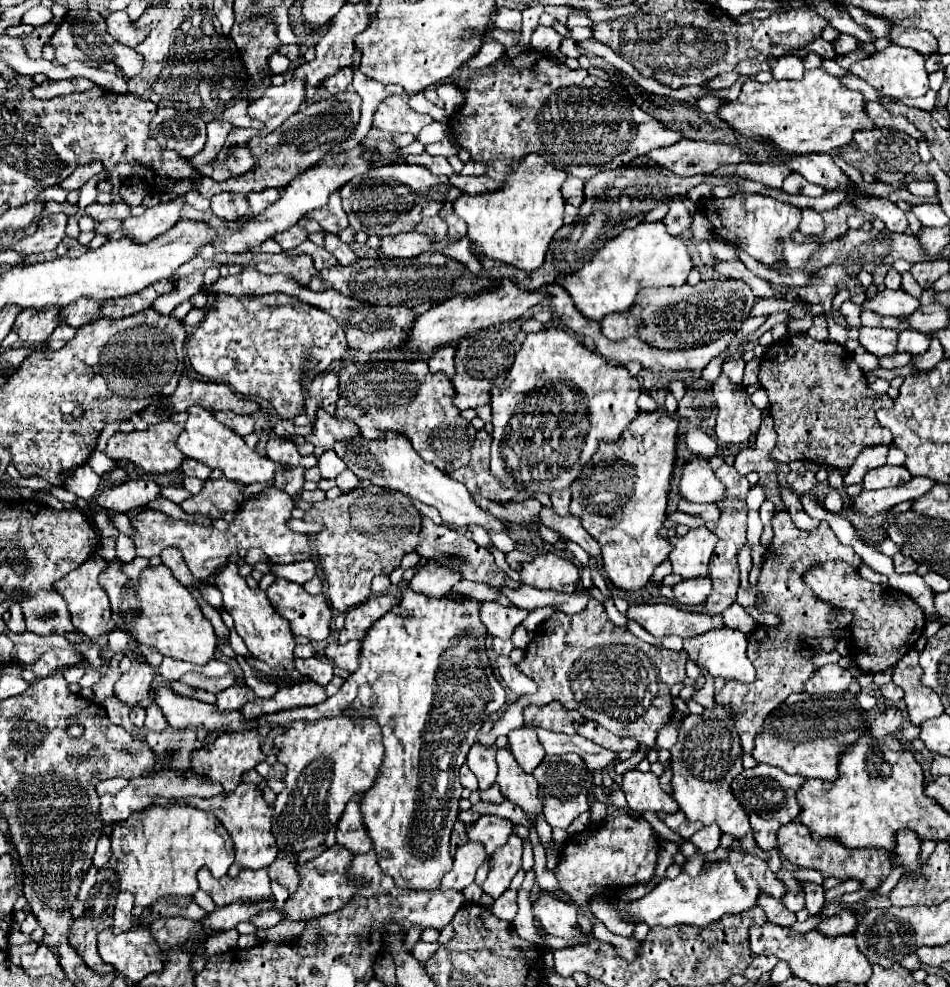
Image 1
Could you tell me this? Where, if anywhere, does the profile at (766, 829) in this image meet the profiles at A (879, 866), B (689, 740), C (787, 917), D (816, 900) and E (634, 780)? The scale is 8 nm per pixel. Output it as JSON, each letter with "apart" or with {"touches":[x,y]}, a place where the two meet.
{"A":{"touches":[776,835]},"B":{"touches":[750,823]},"C":"apart","D":"apart","E":"apart"}

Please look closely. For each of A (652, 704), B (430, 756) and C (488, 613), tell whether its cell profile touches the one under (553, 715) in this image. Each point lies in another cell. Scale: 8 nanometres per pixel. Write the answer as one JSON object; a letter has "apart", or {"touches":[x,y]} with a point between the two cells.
{"A":{"touches":[547,704]},"B":"apart","C":"apart"}

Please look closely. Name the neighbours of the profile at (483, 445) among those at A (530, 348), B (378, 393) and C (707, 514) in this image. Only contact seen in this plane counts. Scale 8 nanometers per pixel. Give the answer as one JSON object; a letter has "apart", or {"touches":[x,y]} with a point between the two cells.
{"A":{"touches":[492,473]},"B":{"touches":[470,456]},"C":"apart"}

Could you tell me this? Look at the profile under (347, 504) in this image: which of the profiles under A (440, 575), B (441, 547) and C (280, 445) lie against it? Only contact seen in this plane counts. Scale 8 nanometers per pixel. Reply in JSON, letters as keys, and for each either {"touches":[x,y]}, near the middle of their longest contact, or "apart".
{"A":"apart","B":{"touches":[419,534]},"C":"apart"}

